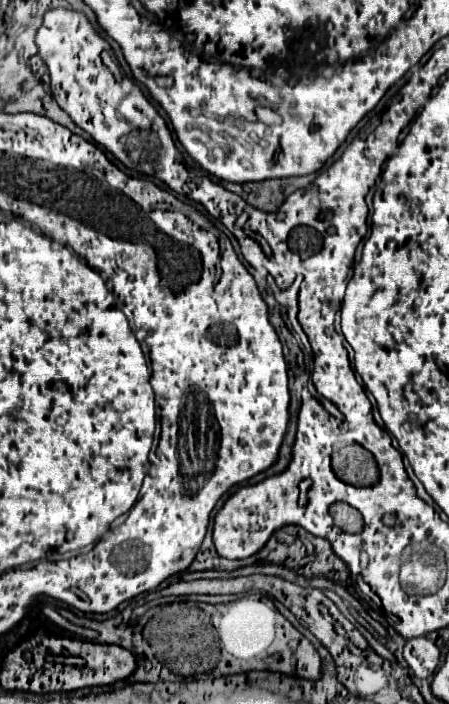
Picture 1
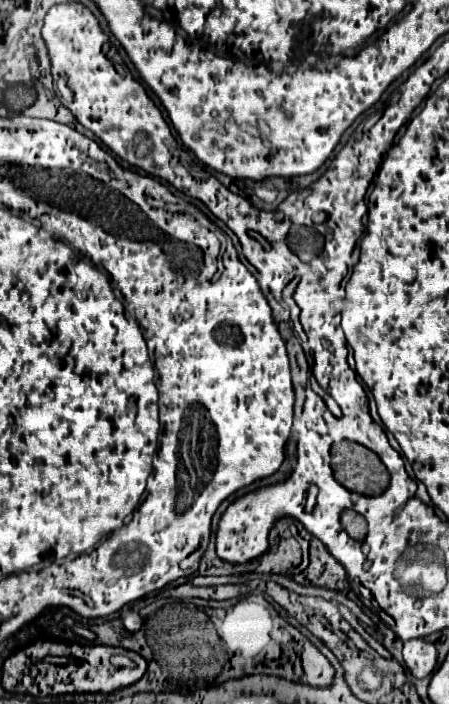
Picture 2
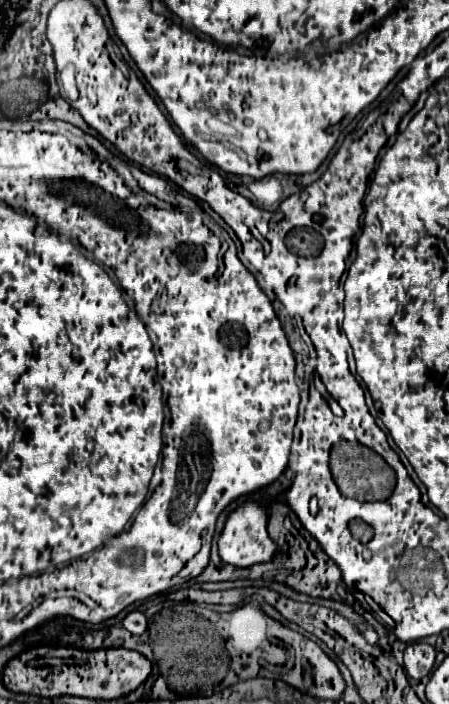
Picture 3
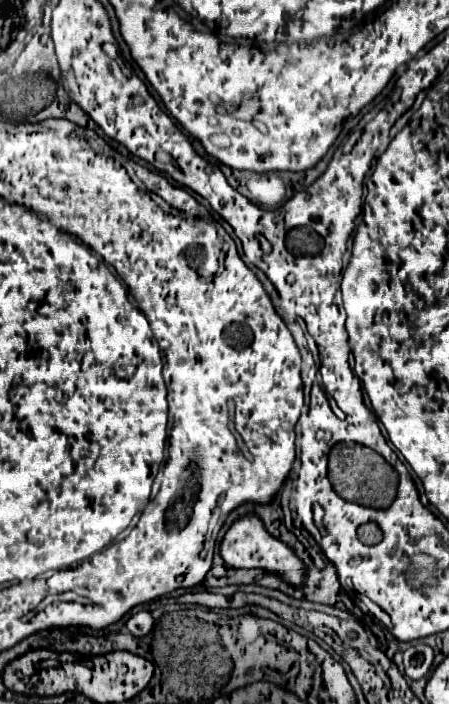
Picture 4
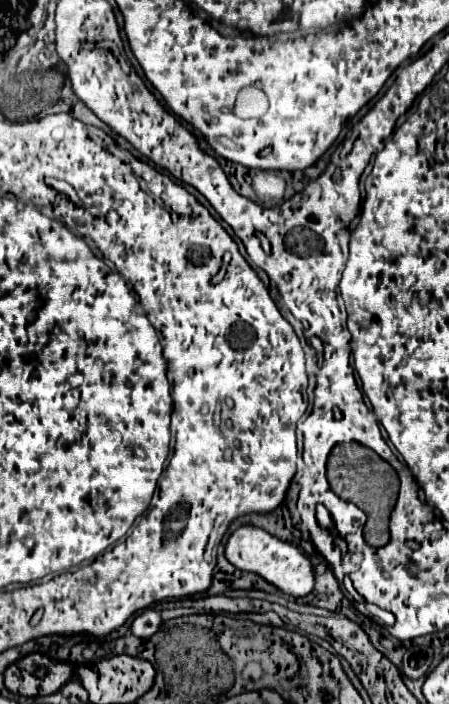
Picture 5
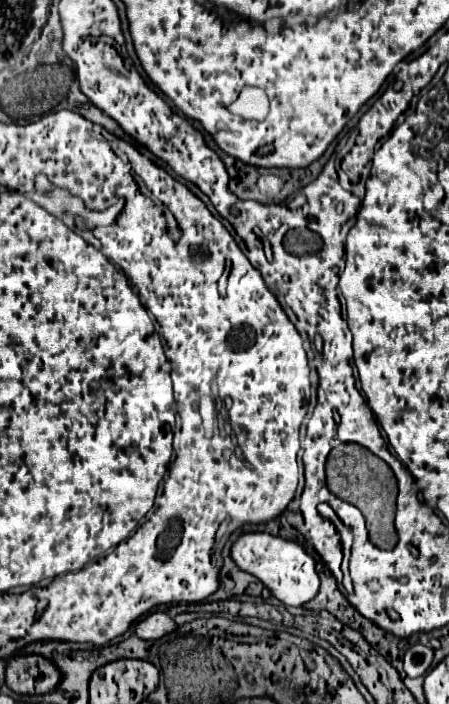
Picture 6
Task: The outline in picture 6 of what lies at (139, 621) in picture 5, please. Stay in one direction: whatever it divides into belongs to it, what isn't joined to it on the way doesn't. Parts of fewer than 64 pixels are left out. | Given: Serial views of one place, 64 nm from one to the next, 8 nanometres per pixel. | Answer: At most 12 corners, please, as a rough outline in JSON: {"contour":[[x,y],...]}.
{"contour":[[166,612],[148,614],[136,626],[144,640],[176,632]]}

